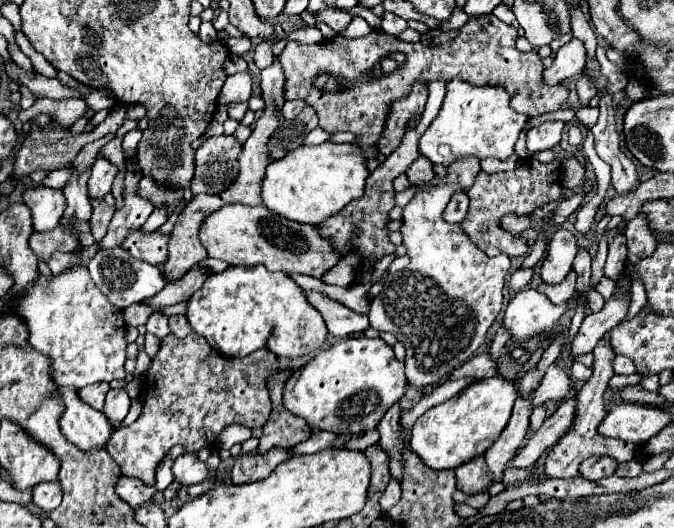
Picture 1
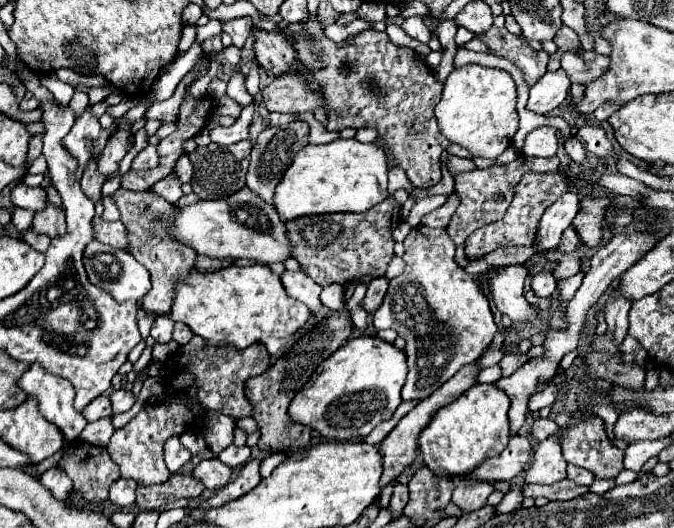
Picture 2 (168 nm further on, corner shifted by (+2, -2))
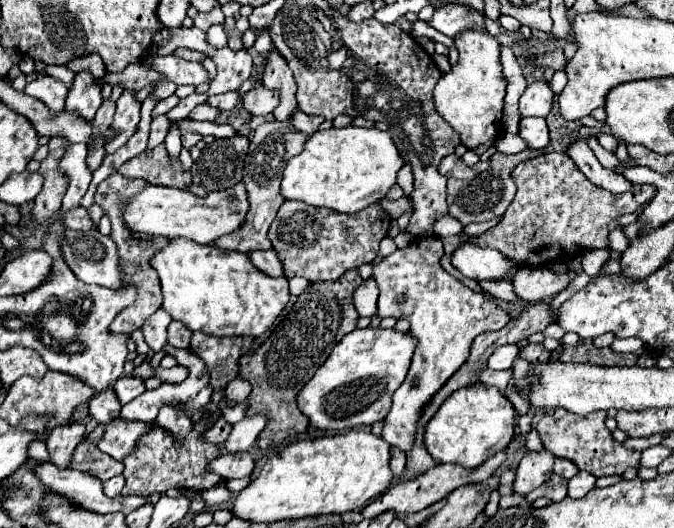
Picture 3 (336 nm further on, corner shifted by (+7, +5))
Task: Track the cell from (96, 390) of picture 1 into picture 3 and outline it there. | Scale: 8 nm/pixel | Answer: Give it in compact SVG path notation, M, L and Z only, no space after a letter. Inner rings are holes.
M106 389L102 393L96 393L90 399L90 415L98 421L98 423L110 423L120 415L120 401L114 393L114 389Z

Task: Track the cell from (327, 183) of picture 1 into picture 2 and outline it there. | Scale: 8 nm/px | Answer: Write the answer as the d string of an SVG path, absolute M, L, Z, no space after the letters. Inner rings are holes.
M337 138L329 144L307 144L303 150L299 150L283 174L281 182L277 184L273 204L283 220L295 220L299 216L311 216L311 214L327 214L327 212L365 212L371 206L379 204L387 198L387 154L381 144L361 144L355 138L343 140Z

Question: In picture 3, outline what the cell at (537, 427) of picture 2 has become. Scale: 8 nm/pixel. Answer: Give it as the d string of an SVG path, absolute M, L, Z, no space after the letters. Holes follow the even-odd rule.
M568 413L562 419L554 419L552 415L544 415L536 431L540 435L540 441L546 451L554 453L554 457L564 457L576 463L580 471L588 471L594 477L606 477L606 475L622 475L628 467L640 467L640 455L642 451L626 449L622 443L614 441L610 429L606 427L606 413L592 413L586 417L574 417Z

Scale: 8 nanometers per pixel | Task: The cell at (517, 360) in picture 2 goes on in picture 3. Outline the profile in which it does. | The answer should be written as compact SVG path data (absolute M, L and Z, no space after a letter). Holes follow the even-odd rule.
M530 343L530 345L522 351L522 357L528 359L528 363L548 361L548 359L550 359L550 351L546 351L544 345L540 345L540 343Z

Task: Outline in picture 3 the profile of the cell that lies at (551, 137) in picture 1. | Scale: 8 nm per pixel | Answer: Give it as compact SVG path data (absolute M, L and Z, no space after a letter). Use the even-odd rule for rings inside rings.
M542 117L520 119L518 135L530 145L530 149L544 149L548 145L548 127Z

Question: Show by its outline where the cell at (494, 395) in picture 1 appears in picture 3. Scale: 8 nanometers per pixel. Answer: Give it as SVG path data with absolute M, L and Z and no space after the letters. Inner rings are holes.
M476 383L472 387L452 393L430 419L424 431L424 445L438 463L456 463L474 469L490 459L494 453L508 447L514 437L516 411L514 405L500 395L498 389Z

